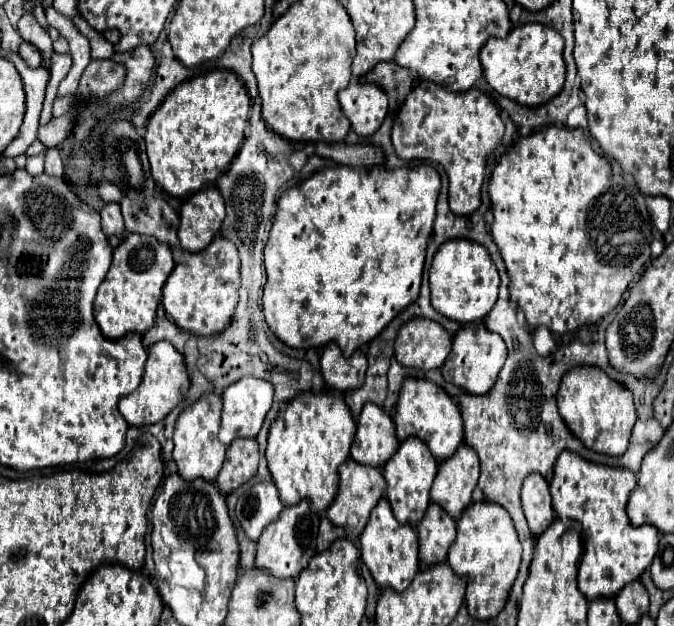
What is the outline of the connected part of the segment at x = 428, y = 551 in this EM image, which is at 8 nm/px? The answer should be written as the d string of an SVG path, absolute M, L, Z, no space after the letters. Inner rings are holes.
M430 503L426 515L418 523L420 541L420 561L422 565L442 563L446 559L448 547L456 535L456 521L442 507Z

